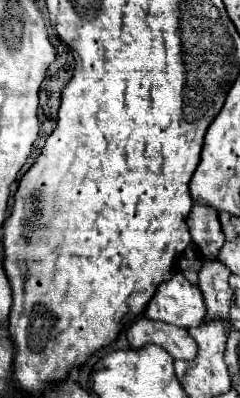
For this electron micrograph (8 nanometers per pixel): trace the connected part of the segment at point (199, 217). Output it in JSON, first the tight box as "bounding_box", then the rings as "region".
{"bounding_box":[188,201,224,257],"region":[[[196,201],[188,217],[188,227],[190,227],[194,243],[200,247],[204,257],[216,257],[218,249],[224,243],[224,233],[220,229],[218,211],[210,205]]]}

